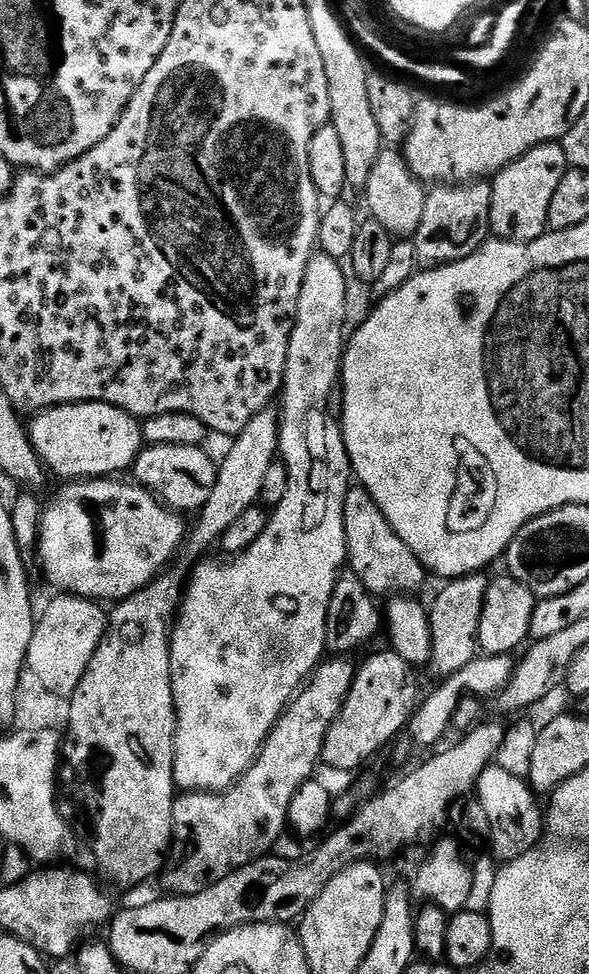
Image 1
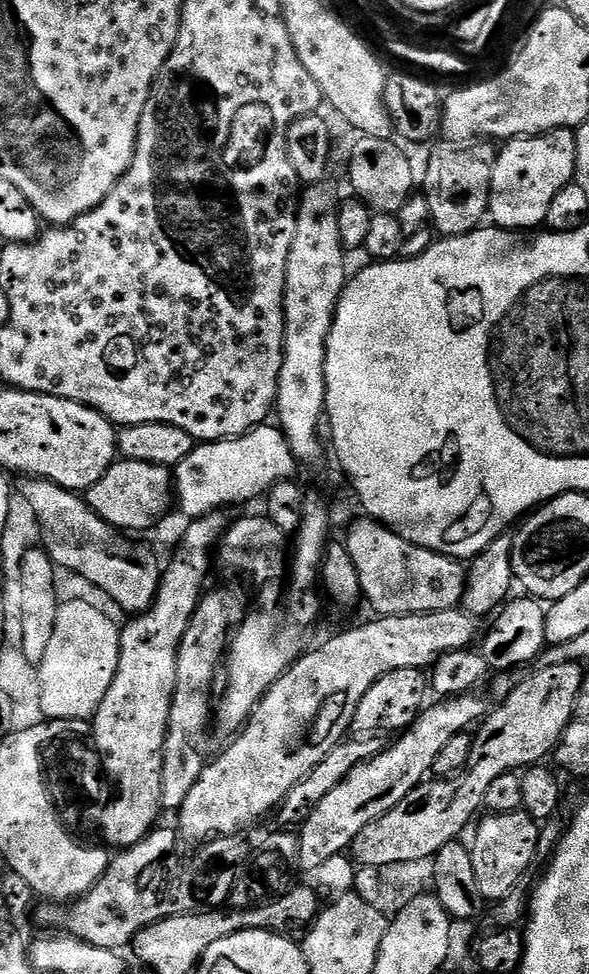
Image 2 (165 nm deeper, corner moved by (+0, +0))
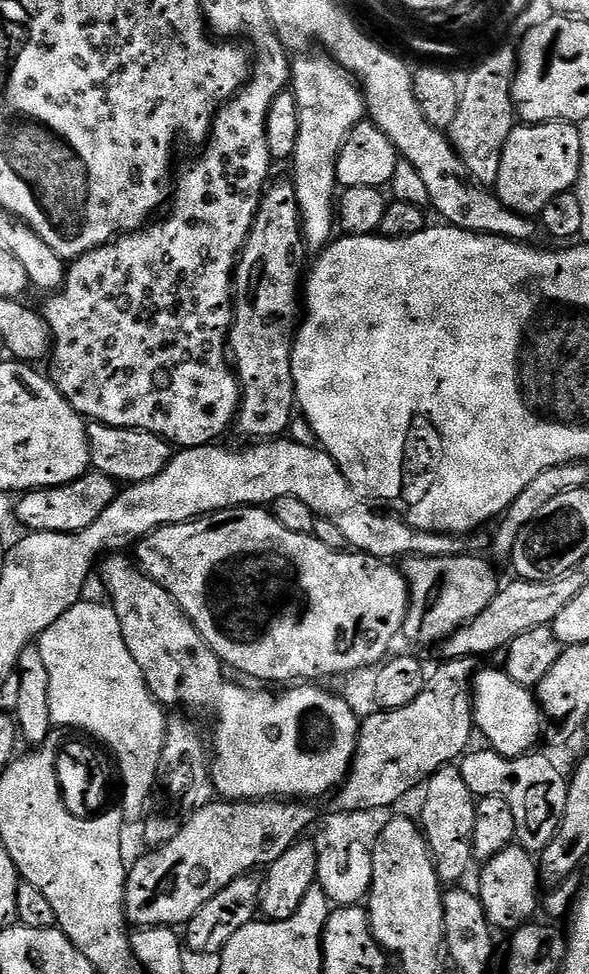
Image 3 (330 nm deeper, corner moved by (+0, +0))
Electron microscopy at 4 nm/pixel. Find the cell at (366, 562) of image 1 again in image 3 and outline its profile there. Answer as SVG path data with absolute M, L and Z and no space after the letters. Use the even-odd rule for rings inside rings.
M461 554L458 556L447 556L446 558L430 558L429 556L409 556L403 561L402 571L404 577L408 579L408 617L404 623L404 630L402 633L403 639L413 640L416 644L432 644L432 646L439 645L440 641L447 640L450 634L454 634L462 626L466 626L474 618L478 618L486 610L496 598L496 593L500 591L501 581L496 581L496 572L483 560L480 556L468 556L469 554Z

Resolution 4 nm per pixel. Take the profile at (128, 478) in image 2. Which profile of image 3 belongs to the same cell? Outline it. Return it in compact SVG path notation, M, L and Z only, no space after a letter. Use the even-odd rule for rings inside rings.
M89 470L69 484L35 488L32 492L23 493L16 506L17 516L28 532L81 532L102 518L106 506L116 500L117 491L117 481L101 472Z

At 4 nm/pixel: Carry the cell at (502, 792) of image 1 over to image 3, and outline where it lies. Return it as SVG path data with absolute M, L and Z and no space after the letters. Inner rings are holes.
M509 846L494 857L490 857L480 872L480 902L488 915L488 921L493 929L501 928L505 934L511 934L516 929L533 919L538 912L538 901L541 899L542 881L540 869L535 855L531 856L524 848Z

